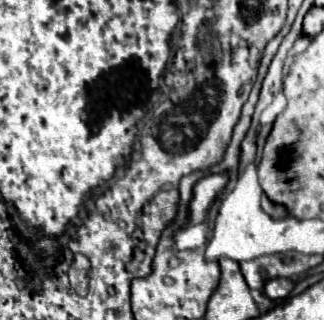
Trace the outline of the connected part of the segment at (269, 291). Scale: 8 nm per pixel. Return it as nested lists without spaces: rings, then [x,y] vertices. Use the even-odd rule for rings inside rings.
[[[272,278],[264,284],[264,294],[272,300],[280,300],[286,298],[290,294],[288,290],[288,278]]]

